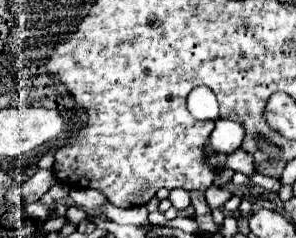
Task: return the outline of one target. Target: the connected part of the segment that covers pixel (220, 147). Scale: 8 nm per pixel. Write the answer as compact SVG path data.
M217 120L213 138L211 138L211 148L219 154L231 154L241 146L245 138L245 130L239 122L233 120Z

